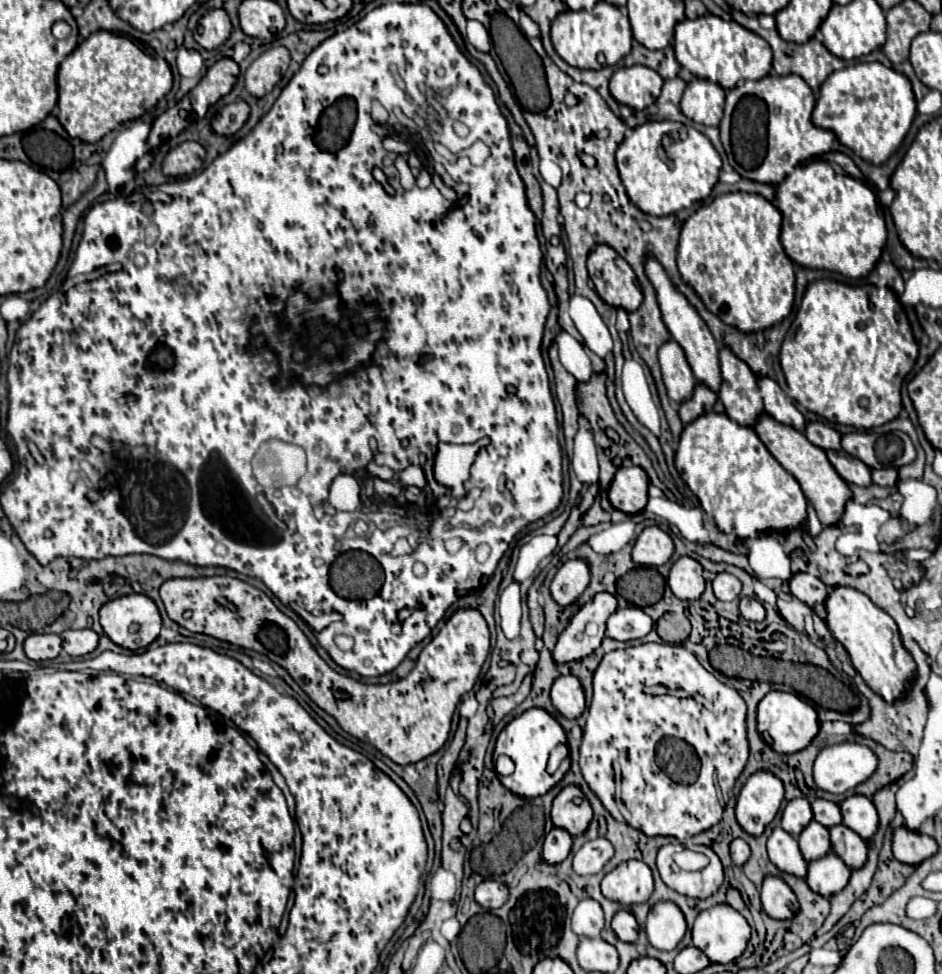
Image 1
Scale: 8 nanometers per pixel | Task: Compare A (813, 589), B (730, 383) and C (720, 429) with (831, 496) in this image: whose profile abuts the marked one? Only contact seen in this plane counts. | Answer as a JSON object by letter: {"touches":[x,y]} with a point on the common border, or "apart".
{"A":"apart","B":{"touches":[756,418]},"C":{"touches":[780,464]}}

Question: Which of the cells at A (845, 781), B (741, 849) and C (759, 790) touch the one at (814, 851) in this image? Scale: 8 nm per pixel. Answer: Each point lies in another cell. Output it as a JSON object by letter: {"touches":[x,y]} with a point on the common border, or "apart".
{"A":"apart","B":"apart","C":"apart"}

